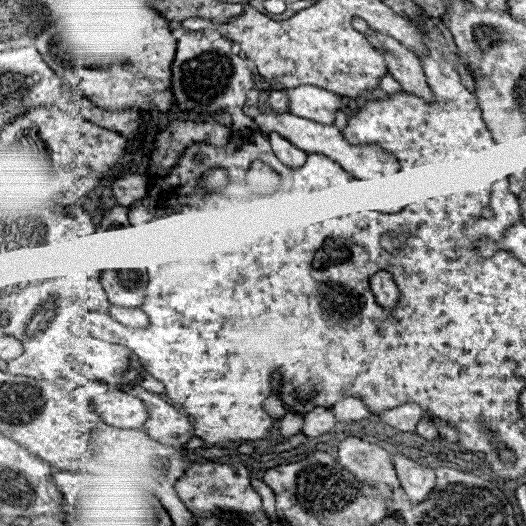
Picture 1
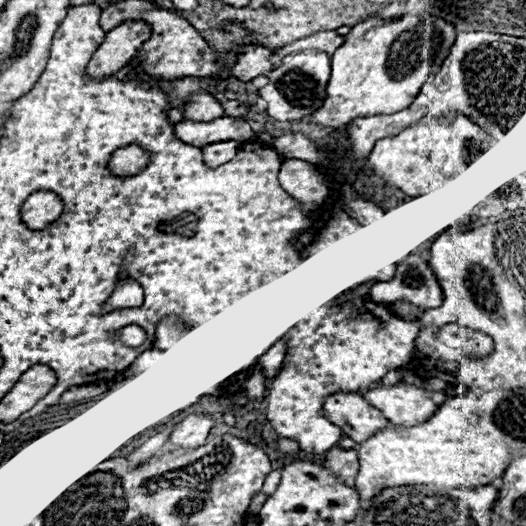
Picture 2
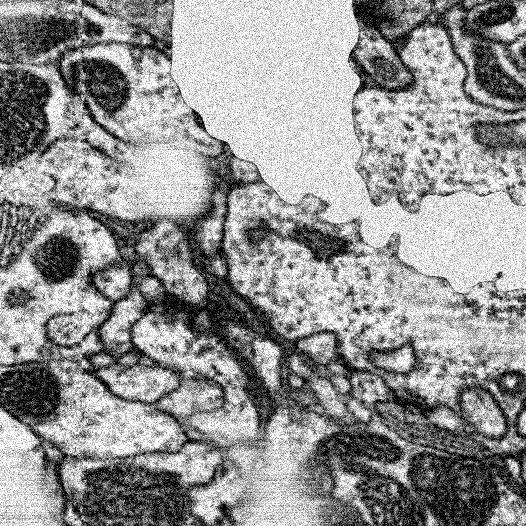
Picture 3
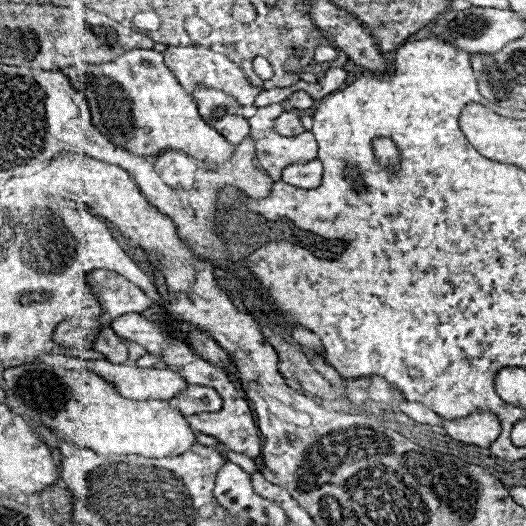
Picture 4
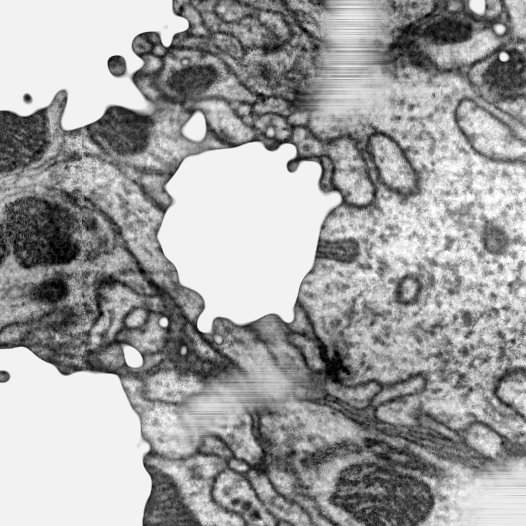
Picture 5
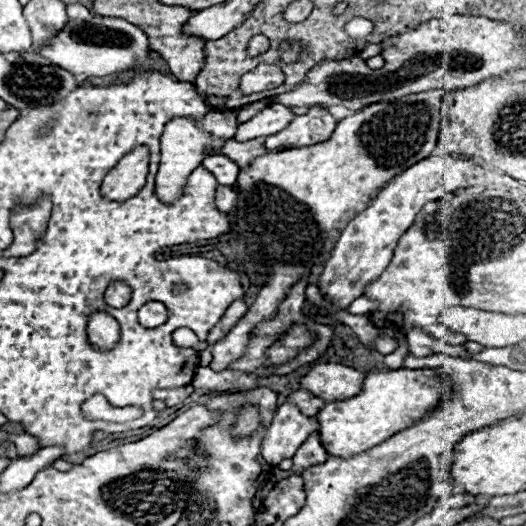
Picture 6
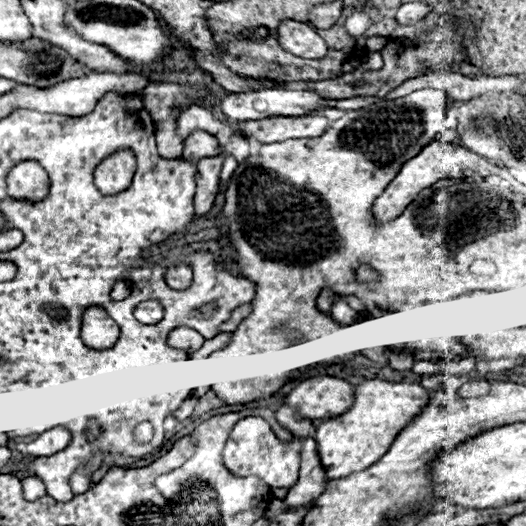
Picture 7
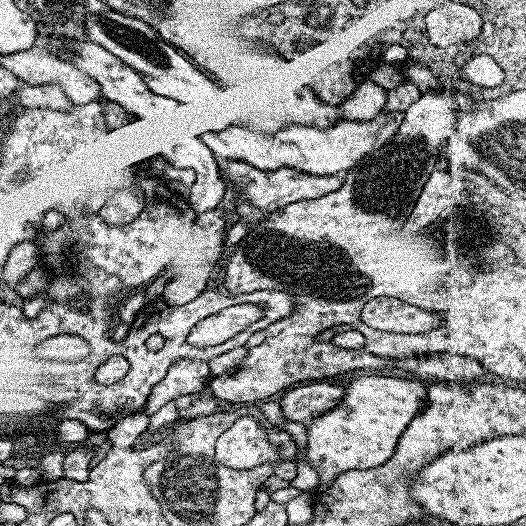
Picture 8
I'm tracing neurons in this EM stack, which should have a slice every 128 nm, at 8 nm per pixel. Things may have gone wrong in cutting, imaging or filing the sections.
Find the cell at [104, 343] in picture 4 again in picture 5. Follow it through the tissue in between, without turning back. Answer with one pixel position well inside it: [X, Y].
[116, 356]

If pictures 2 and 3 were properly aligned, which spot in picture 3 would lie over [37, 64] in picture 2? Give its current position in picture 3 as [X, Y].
[471, 86]

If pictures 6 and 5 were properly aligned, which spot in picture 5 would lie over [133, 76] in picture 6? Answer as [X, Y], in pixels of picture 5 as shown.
[392, 76]

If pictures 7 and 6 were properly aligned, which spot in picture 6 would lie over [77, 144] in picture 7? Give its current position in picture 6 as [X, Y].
[81, 160]

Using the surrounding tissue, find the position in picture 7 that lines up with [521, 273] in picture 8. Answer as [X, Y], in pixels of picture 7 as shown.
[513, 249]

